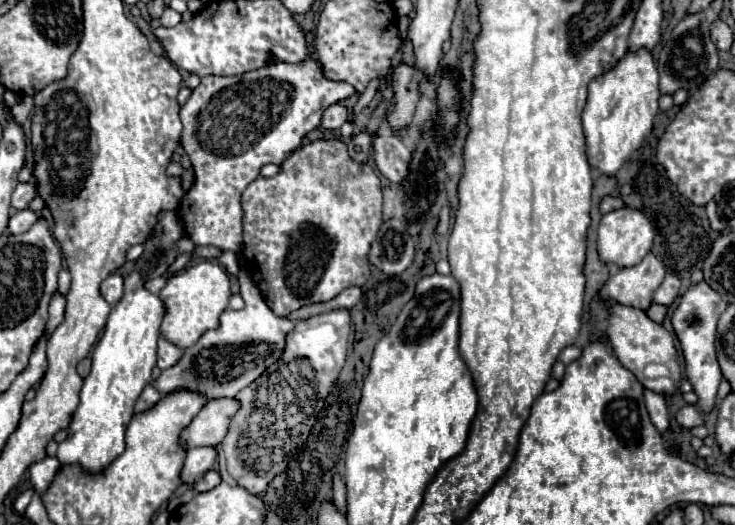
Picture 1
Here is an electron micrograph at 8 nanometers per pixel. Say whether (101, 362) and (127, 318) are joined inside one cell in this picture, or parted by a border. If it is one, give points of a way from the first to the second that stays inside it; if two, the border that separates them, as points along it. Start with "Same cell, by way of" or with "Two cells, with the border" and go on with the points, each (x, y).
Same cell, by way of (113, 352)

